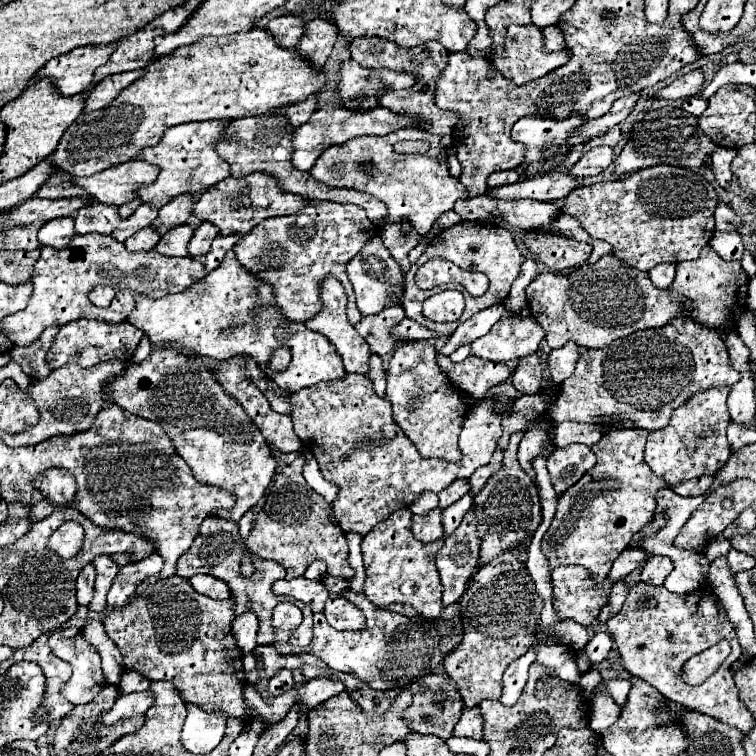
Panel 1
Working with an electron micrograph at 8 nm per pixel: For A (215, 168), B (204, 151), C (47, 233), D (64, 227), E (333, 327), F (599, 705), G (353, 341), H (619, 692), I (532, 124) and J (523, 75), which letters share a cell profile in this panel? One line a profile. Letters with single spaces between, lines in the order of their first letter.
A B
C D
E G
F
H
I
J

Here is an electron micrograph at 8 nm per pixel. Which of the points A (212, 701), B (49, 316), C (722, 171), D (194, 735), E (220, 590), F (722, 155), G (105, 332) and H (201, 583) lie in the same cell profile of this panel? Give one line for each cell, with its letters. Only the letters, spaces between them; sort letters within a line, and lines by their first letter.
A
B
C F
D
E H
G

